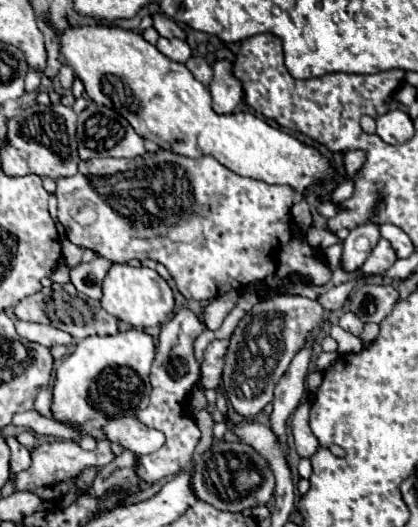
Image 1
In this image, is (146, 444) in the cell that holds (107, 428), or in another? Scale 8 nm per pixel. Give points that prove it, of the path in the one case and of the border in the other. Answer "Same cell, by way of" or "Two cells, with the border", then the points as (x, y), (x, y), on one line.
Same cell, by way of (143, 444)

